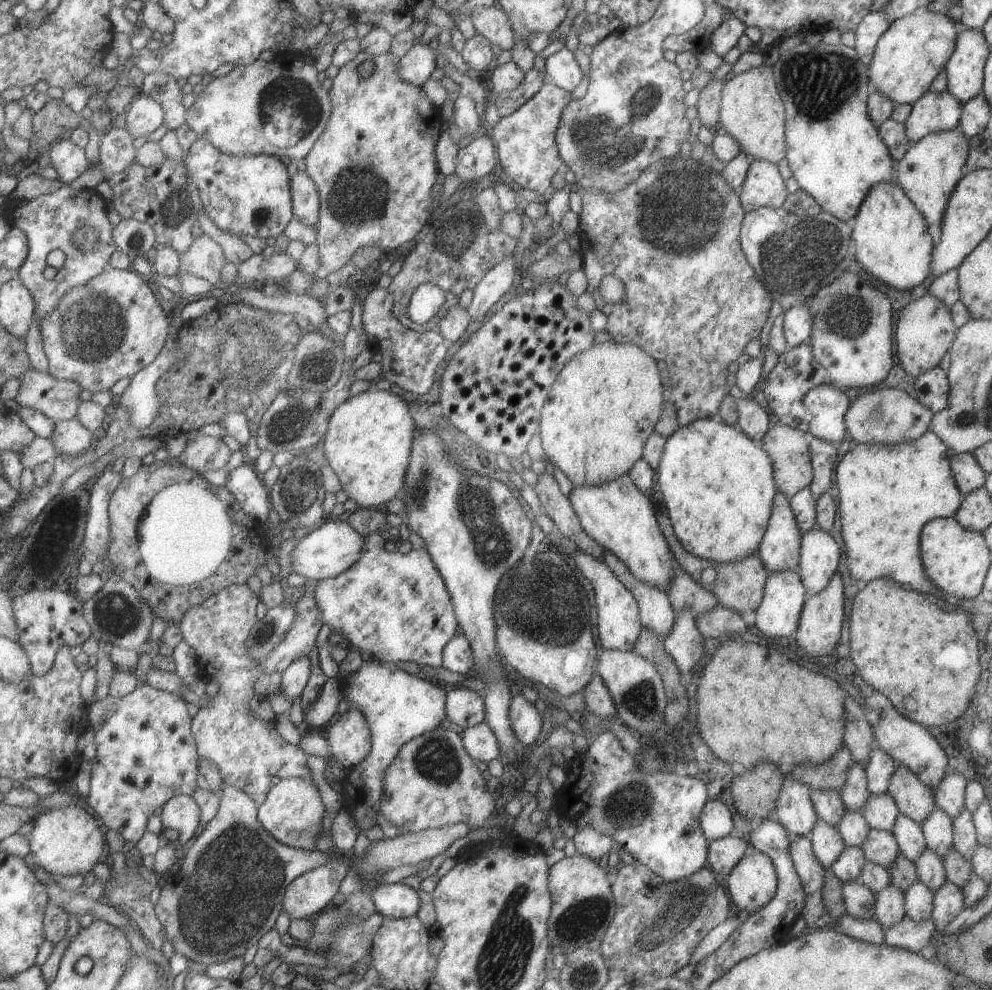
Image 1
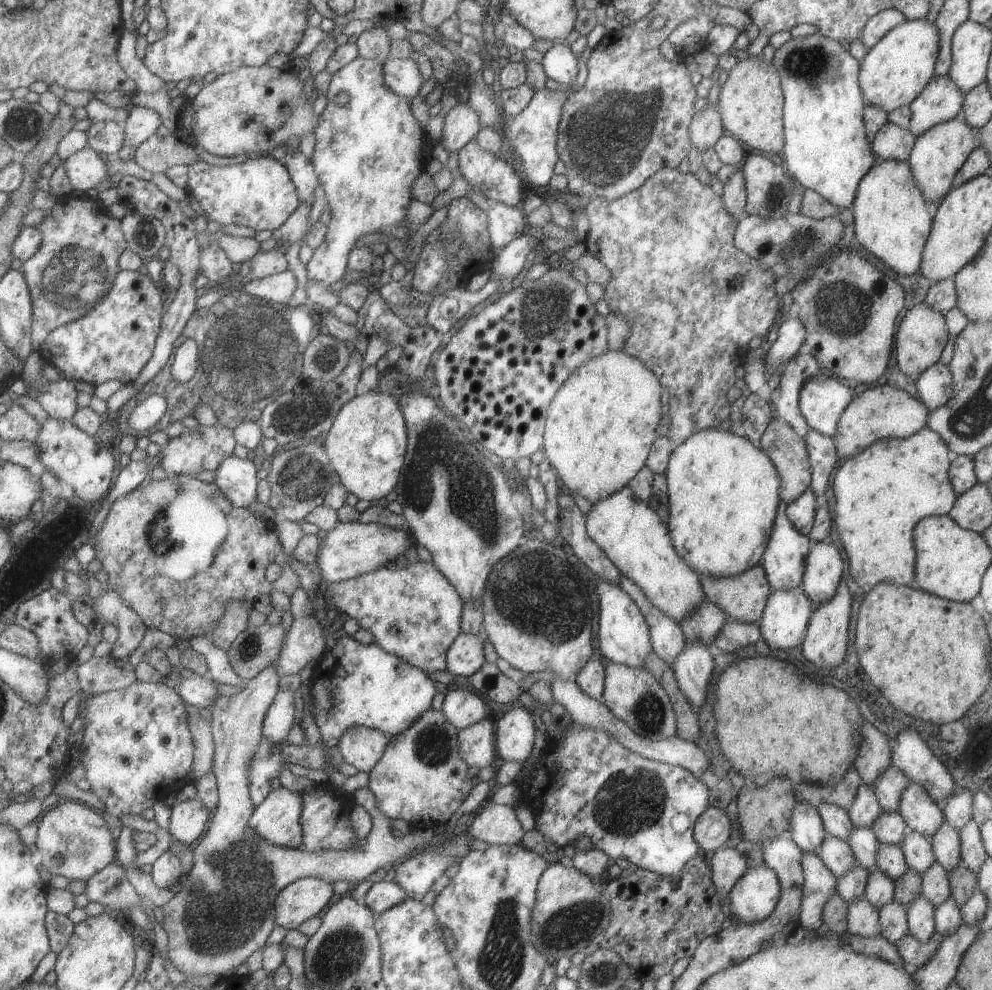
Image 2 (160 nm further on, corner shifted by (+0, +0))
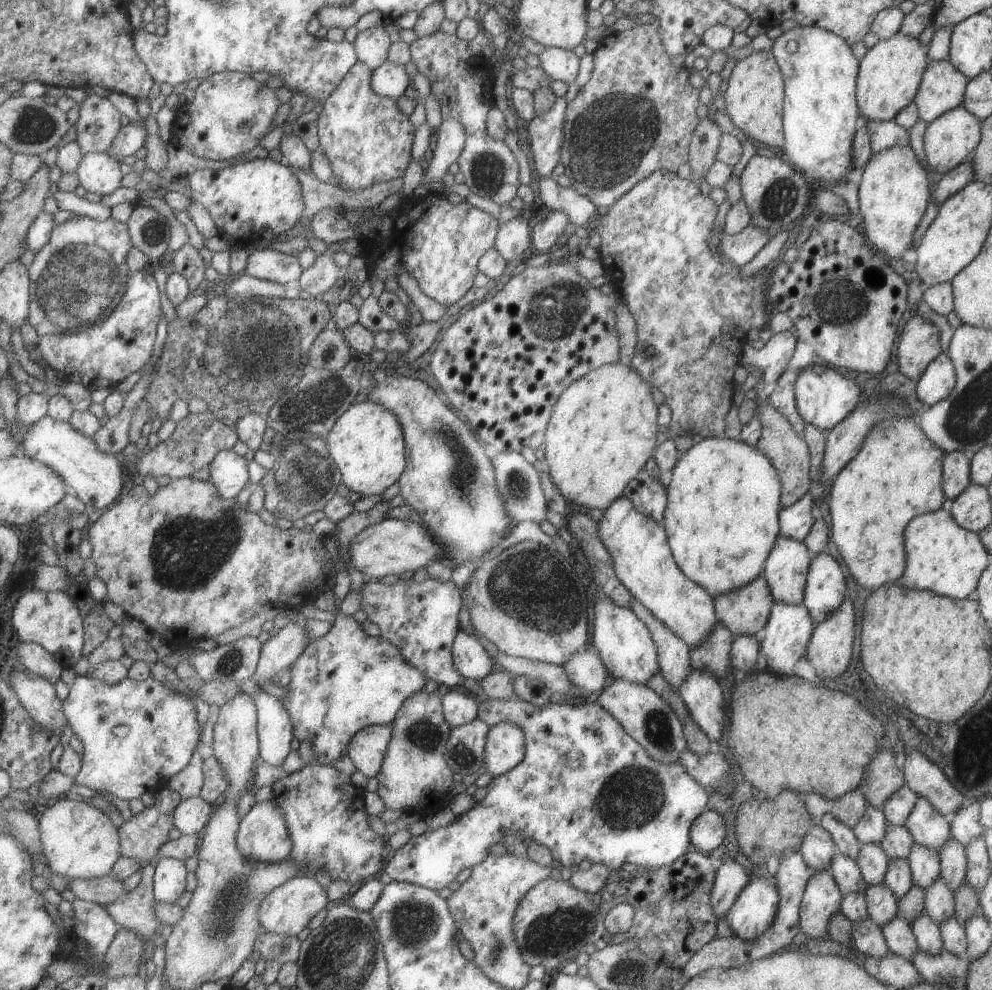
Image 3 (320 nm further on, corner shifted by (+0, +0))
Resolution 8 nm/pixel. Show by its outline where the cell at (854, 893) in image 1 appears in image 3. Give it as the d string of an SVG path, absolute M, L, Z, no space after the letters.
M869 917L852 924L852 948L863 956L882 958L888 949L882 930Z

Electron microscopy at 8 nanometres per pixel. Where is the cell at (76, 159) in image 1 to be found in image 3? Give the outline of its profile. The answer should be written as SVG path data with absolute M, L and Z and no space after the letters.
M108 153L85 154L83 162L77 170L77 176L81 186L88 193L113 194L117 188L121 188L123 172L121 172L121 162L113 159Z

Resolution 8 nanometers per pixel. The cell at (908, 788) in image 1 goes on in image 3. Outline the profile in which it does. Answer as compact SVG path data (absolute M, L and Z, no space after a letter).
M919 796L915 804L913 804L913 808L911 808L911 812L909 812L909 816L907 816L905 820L904 827L908 830L909 834L911 834L913 843L925 846L925 848L931 848L931 850L937 852L939 852L941 846L945 844L947 836L951 836L949 823L923 796Z

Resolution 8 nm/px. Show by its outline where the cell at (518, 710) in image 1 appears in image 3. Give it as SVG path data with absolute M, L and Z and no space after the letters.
M499 722L489 727L484 746L484 767L492 777L500 776L522 762L525 736L519 726Z

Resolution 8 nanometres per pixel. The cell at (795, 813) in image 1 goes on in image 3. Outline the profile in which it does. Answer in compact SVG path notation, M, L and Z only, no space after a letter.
M818 824L805 832L798 850L805 864L814 872L828 869L831 858L837 852L831 835Z

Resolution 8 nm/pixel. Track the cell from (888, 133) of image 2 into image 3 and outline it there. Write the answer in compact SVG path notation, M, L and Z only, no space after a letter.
M866 121L869 133L870 149L873 154L890 146L903 146L908 143L908 130L901 128L895 121Z

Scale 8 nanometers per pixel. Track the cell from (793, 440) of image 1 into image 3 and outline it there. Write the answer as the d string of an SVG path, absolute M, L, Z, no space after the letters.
M768 402L758 406L761 430L756 447L771 461L780 481L780 507L789 507L808 492L810 478L808 466L810 456L807 445L794 430L789 421Z

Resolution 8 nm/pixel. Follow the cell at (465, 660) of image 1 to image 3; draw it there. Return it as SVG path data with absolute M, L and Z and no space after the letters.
M461 630L455 634L451 660L461 677L481 680L495 669L493 660L483 645L482 641Z

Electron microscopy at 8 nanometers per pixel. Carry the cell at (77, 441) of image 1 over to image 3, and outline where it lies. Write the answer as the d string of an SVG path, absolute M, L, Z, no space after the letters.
M50 415L31 426L29 434L24 436L24 454L51 466L67 487L75 492L78 498L90 509L101 509L111 506L125 488L122 461L113 454L105 454L99 450L97 442L76 430L70 422L55 420Z

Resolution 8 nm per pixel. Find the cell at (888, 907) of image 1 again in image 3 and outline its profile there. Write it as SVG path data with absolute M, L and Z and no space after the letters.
M896 915L880 928L888 952L893 952L893 954L897 954L897 956L901 956L901 958L905 958L910 962L913 954L918 950L916 938L910 924Z

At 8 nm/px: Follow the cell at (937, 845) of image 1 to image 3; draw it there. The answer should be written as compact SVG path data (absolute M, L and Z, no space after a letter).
M947 836L945 844L938 852L940 876L953 892L964 882L967 863L964 846L961 846L953 836Z

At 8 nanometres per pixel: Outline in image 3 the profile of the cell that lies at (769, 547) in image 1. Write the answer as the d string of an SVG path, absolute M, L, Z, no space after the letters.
M779 534L765 560L762 577L774 602L802 604L812 555L803 542Z

